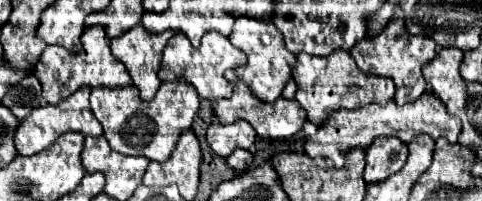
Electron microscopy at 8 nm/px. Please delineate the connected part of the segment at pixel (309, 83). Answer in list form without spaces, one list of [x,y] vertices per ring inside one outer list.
[[[336,51],[328,57],[312,57],[308,53],[300,53],[296,55],[296,65],[292,67],[292,79],[298,85],[296,101],[306,111],[308,121],[318,127],[322,125],[324,113],[328,109],[356,109],[368,103],[386,105],[394,97],[394,81],[388,77],[362,73],[348,51]]]

